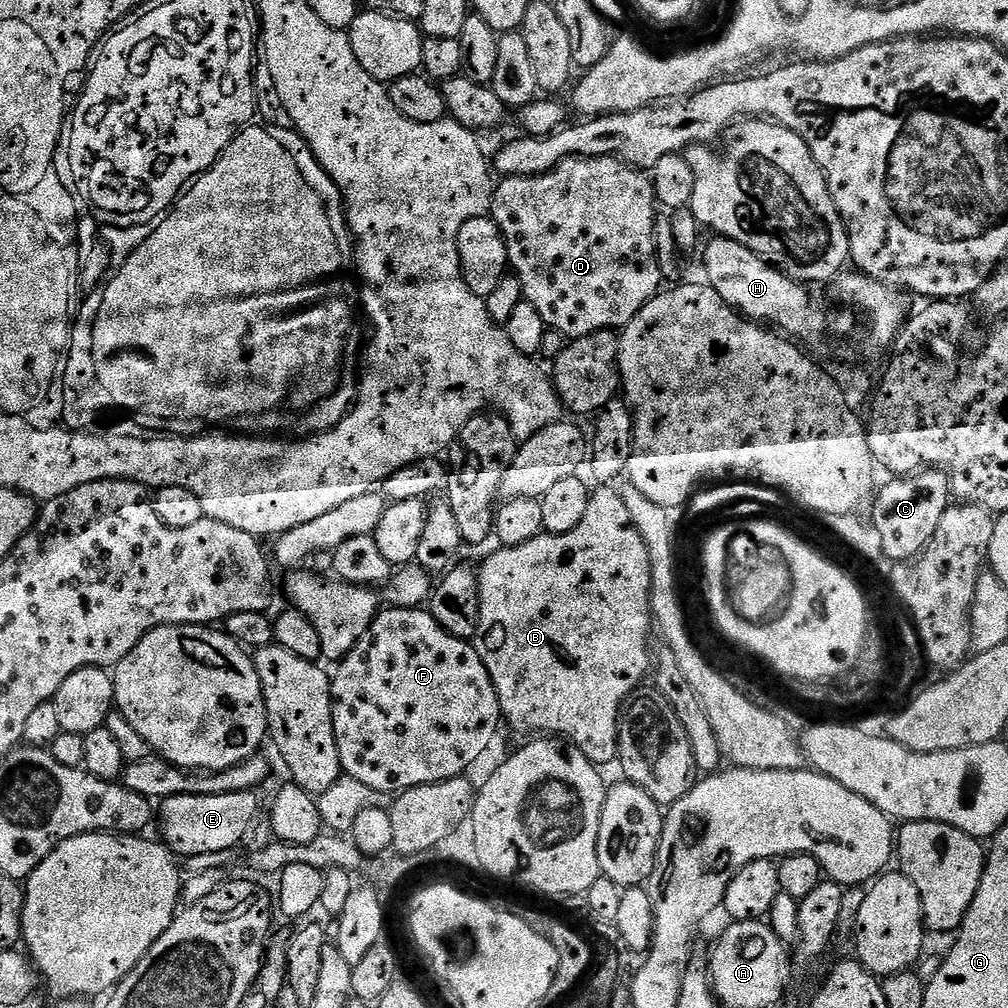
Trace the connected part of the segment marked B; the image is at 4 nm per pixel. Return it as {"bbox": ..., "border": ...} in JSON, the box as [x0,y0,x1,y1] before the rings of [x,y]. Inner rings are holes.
{"bbox":[474,486,654,766],"border":[[[600,486],[589,495],[588,505],[586,506],[586,515],[583,516],[582,522],[578,522],[578,526],[574,526],[574,530],[570,530],[566,534],[541,534],[530,538],[530,542],[522,542],[522,546],[514,546],[513,548],[505,548],[503,546],[497,547],[497,552],[493,556],[488,556],[484,560],[484,565],[479,565],[478,575],[480,578],[480,621],[478,622],[478,630],[474,637],[474,643],[478,654],[482,658],[482,662],[486,666],[486,670],[490,674],[490,678],[494,682],[496,687],[496,693],[498,694],[498,702],[500,703],[500,711],[503,719],[512,728],[517,728],[520,732],[532,732],[528,734],[555,734],[560,738],[567,738],[576,747],[582,750],[582,754],[586,754],[586,758],[591,764],[597,766],[605,766],[615,761],[618,757],[618,730],[620,729],[620,709],[624,707],[624,700],[627,696],[635,692],[637,688],[641,687],[645,683],[644,680],[644,667],[646,669],[650,664],[650,648],[648,650],[648,635],[654,632],[654,621],[652,619],[652,605],[650,603],[650,597],[652,594],[652,571],[650,570],[650,554],[648,553],[648,547],[646,542],[642,542],[642,534],[638,534],[638,530],[632,524],[630,518],[630,510],[626,510],[626,502],[623,495],[619,491],[615,492],[615,487],[612,486]]]}

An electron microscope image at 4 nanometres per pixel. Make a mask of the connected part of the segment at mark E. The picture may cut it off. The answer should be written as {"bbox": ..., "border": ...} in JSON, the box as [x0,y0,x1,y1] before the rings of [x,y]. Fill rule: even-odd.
{"bbox":[158,791,257,858],"border":[[[236,791],[224,795],[172,795],[161,801],[158,808],[161,839],[178,858],[233,851],[242,840],[247,839],[257,821],[256,795],[255,791]]]}

